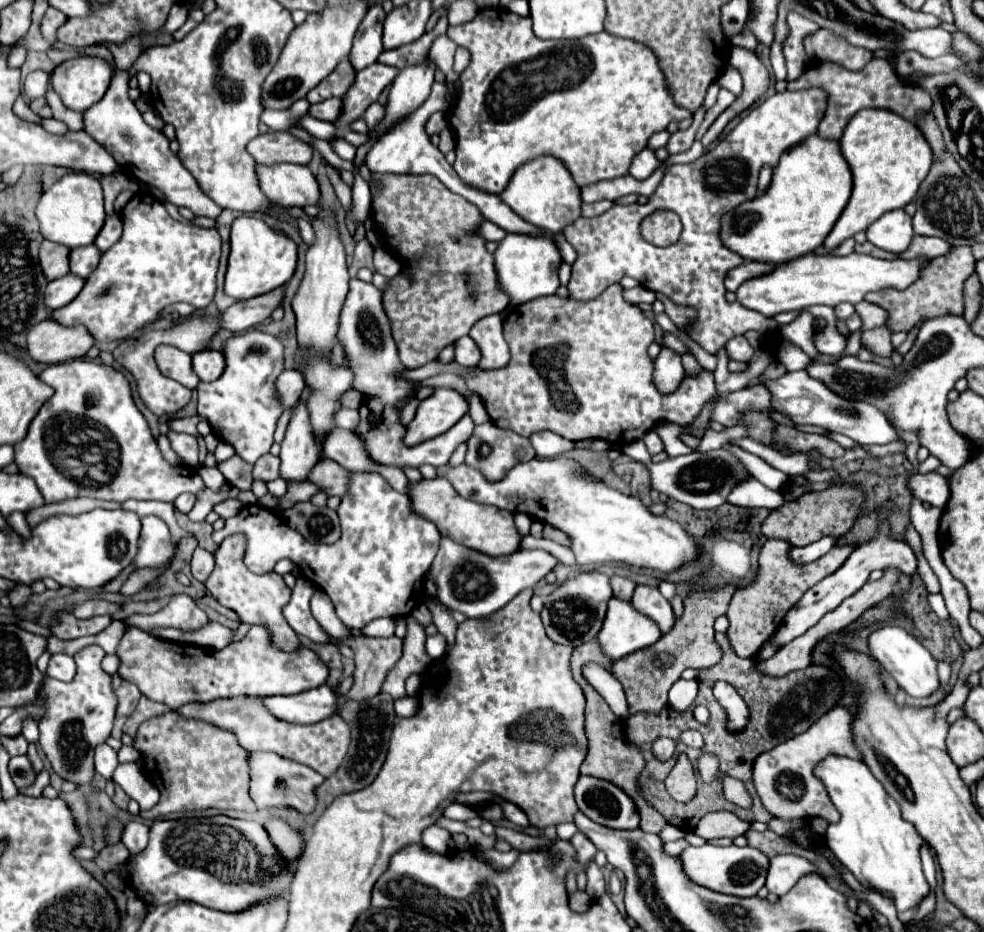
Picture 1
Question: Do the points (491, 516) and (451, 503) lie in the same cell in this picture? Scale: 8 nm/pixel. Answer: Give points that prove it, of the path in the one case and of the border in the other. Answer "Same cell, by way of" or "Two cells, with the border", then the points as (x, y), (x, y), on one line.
Same cell, by way of (471, 514)

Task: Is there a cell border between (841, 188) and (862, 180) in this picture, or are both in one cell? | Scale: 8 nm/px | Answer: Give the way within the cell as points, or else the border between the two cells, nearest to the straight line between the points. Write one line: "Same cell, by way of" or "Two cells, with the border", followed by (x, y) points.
Two cells, with the border (825, 240), (827, 235), (833, 230), (843, 209), (847, 206), (853, 190), (853, 174), (849, 163), (847, 163), (841, 151), (840, 140)

